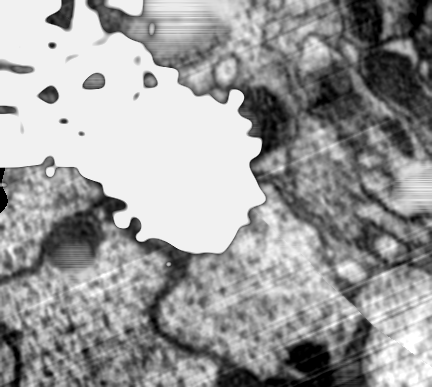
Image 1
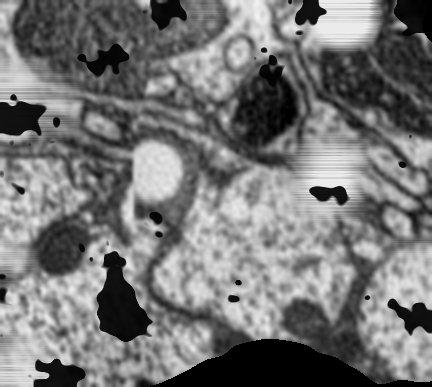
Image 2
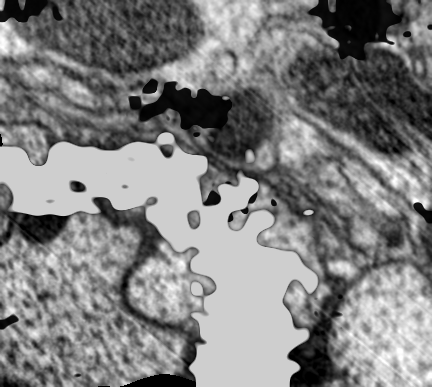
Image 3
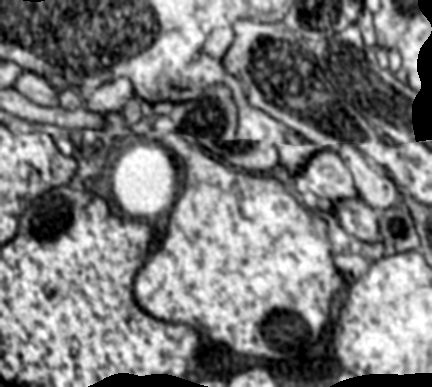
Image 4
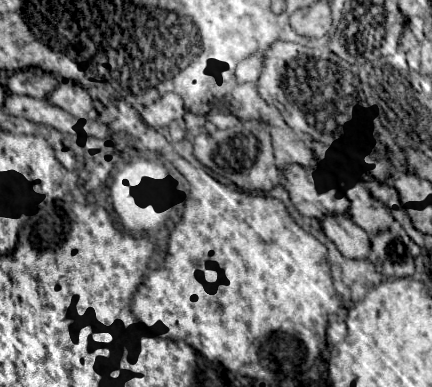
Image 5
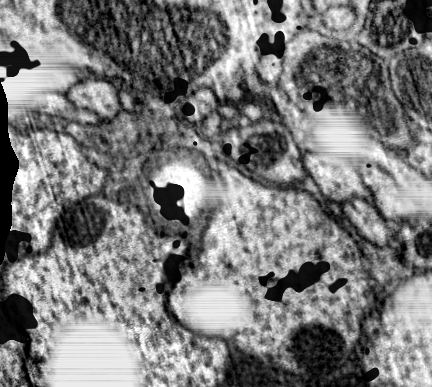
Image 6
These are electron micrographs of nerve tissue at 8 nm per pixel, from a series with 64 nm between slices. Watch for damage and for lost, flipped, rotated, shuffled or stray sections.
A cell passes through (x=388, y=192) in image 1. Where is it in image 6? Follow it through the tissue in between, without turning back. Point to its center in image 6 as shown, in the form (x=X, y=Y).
(x=394, y=205)

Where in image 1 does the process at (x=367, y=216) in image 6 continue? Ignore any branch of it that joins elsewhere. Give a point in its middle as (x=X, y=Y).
(x=395, y=252)

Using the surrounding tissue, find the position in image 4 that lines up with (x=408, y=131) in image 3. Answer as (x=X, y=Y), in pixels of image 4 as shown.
(x=374, y=124)

